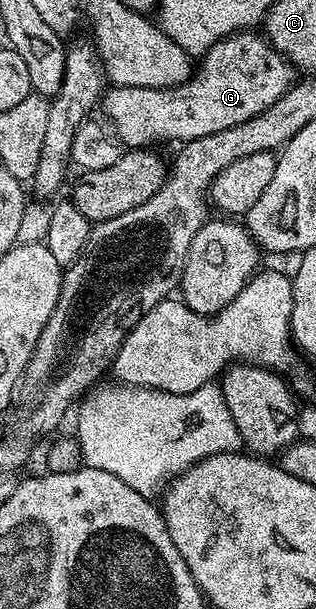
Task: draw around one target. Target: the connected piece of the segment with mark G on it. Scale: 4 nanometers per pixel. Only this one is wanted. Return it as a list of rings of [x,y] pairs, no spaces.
[[[246,30],[215,43],[203,55],[201,63],[204,64],[195,68],[192,78],[177,87],[109,86],[103,93],[102,109],[104,107],[105,117],[112,122],[110,127],[115,138],[128,149],[148,149],[154,145],[151,143],[160,143],[163,139],[177,139],[177,144],[183,145],[198,137],[210,137],[210,133],[222,133],[234,125],[242,125],[270,109],[294,85],[298,71],[288,58],[272,48],[263,34],[252,34],[256,33]]]

